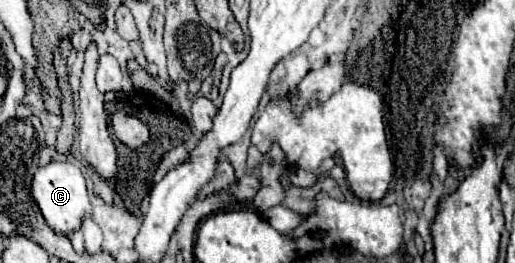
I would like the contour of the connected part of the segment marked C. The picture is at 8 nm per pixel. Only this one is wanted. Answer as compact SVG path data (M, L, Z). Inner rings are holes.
M50 162L44 168L38 168L38 172L34 174L34 180L32 180L32 196L34 196L36 204L40 206L42 216L46 218L48 226L60 236L70 238L72 232L80 230L82 220L86 216L92 216L92 206L90 206L84 176L82 176L80 168L70 162Z

